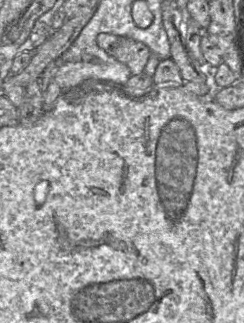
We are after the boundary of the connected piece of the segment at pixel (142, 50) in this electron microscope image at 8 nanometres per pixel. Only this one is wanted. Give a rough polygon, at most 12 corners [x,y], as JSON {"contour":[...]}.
{"contour":[[99,33],[97,44],[125,64],[144,71],[151,54],[144,43]]}

